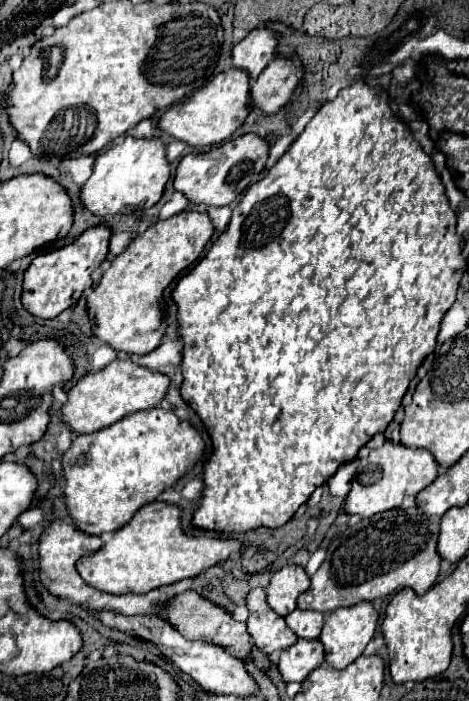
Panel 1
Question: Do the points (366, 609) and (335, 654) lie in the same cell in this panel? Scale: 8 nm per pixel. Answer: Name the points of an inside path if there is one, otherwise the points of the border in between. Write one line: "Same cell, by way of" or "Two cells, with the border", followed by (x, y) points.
Same cell, by way of (353, 615), (343, 651), (336, 656)

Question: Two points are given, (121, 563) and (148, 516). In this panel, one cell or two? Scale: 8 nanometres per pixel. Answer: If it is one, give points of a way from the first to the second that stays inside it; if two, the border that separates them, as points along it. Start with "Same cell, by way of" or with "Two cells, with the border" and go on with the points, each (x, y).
Same cell, by way of (136, 525)

